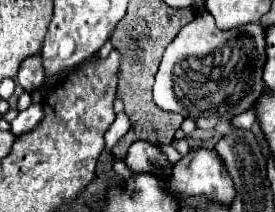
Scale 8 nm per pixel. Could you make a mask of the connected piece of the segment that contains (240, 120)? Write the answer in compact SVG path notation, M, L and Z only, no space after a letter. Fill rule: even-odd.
M250 108L250 110L242 112L240 116L236 116L236 118L232 120L232 126L238 128L238 130L250 130L250 128L254 126L254 122L256 122L256 116L254 116L254 110Z

